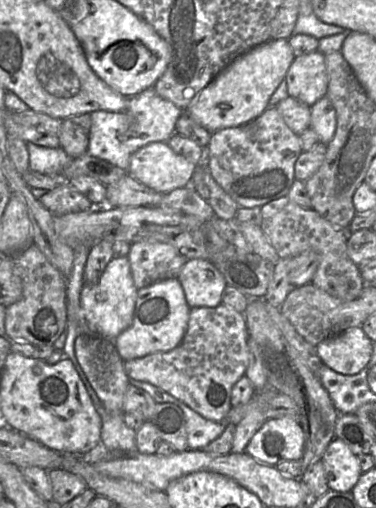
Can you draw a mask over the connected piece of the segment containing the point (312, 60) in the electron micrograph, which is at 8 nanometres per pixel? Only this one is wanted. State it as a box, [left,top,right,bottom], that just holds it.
[285,51,328,106]

